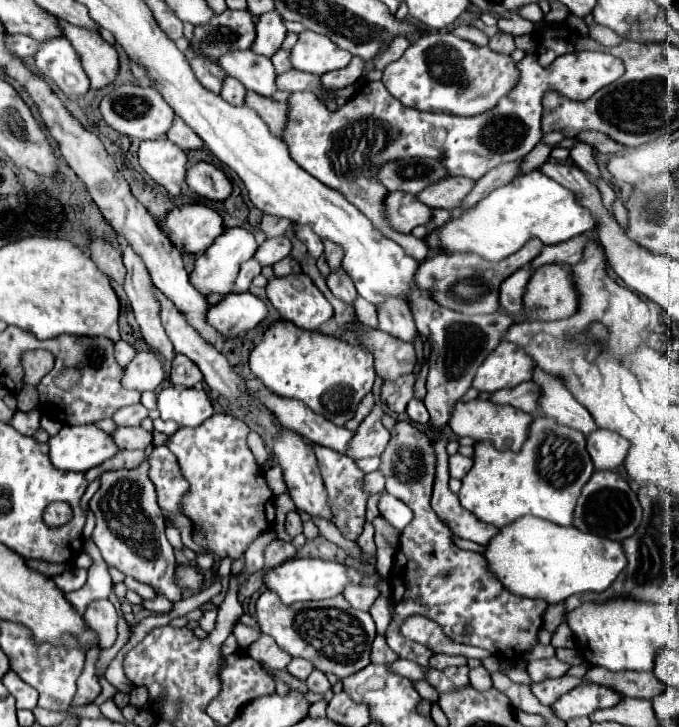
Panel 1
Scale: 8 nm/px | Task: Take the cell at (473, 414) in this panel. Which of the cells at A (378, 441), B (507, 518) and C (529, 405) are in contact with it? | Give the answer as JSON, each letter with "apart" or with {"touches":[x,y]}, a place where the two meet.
{"A":"apart","B":{"touches":[507,446]},"C":{"touches":[511,406]}}

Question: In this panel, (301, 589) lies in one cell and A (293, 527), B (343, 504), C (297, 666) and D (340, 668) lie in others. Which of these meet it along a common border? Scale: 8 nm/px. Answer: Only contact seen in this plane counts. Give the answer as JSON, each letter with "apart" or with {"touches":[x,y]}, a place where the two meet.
{"A":"apart","B":"apart","C":"apart","D":{"touches":[300,600]}}

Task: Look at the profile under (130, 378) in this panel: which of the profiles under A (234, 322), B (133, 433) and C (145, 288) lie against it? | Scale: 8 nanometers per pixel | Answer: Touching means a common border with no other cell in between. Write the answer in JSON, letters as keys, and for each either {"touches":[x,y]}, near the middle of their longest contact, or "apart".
{"A":"apart","B":"apart","C":{"touches":[156,352]}}

